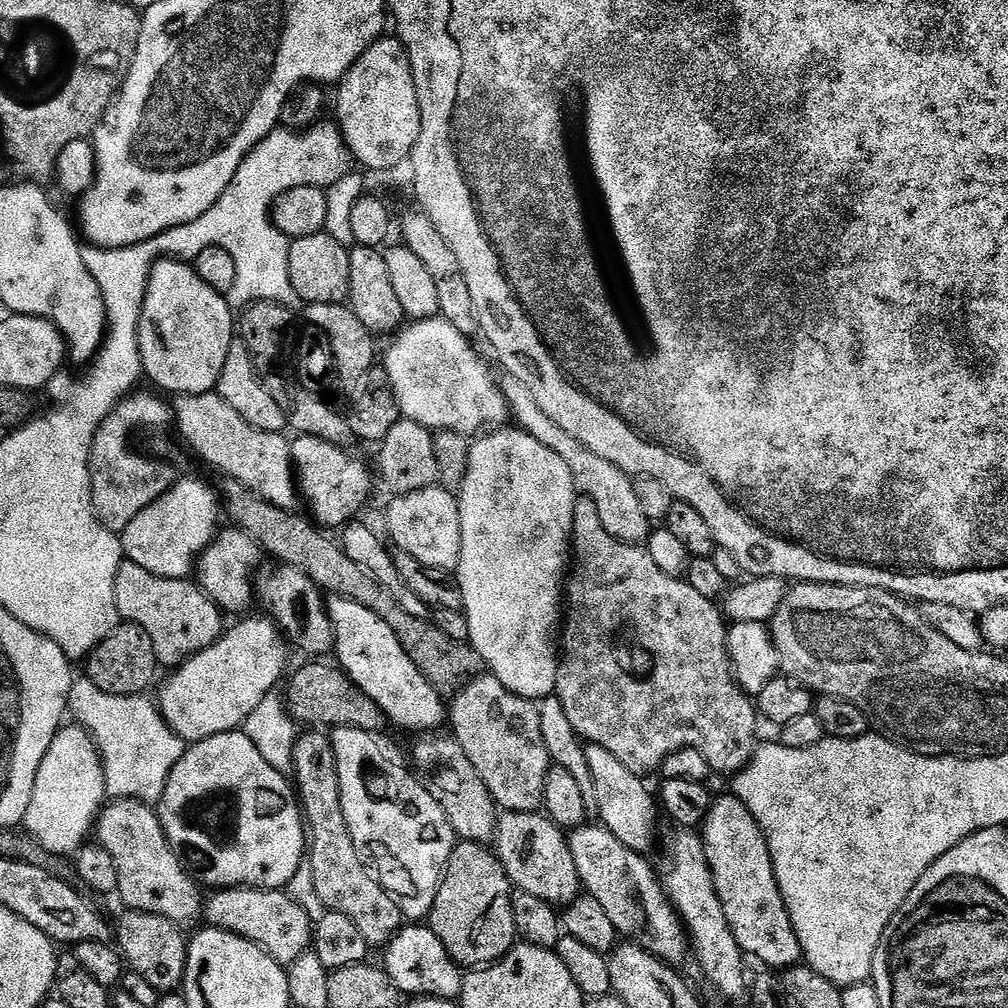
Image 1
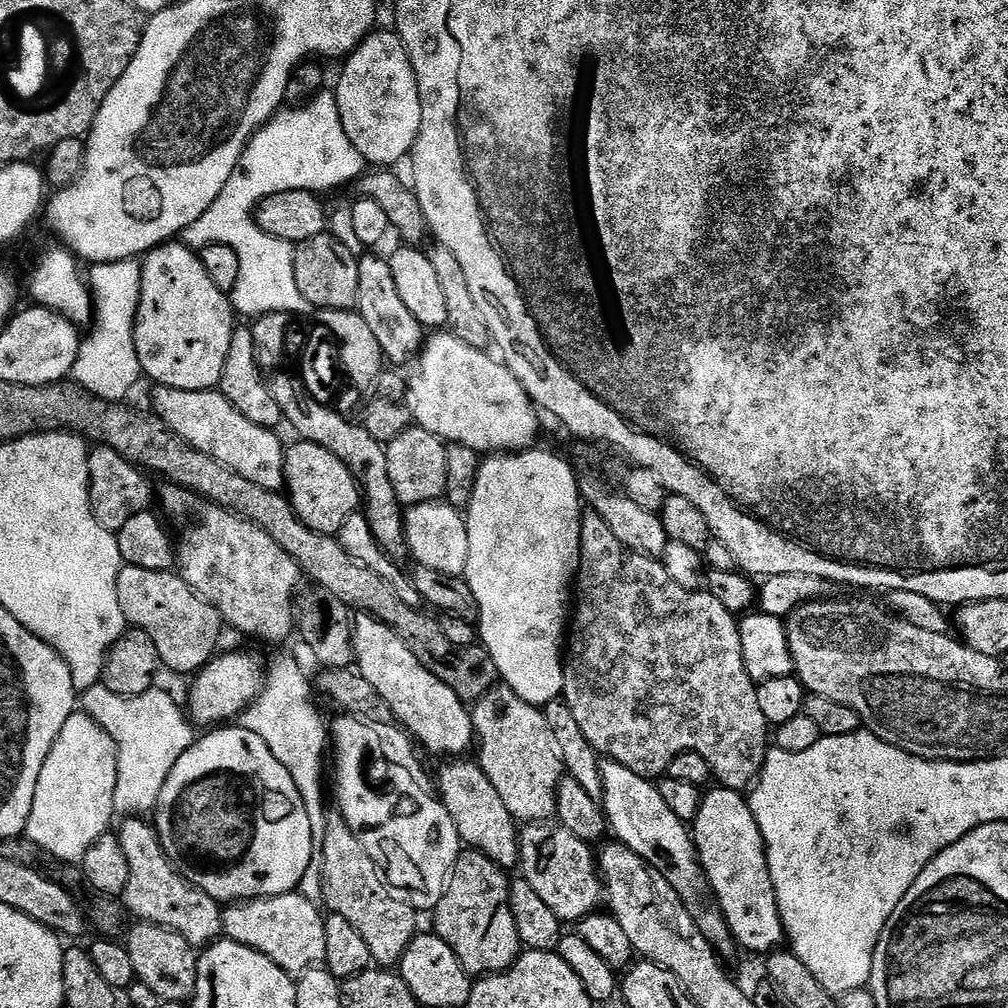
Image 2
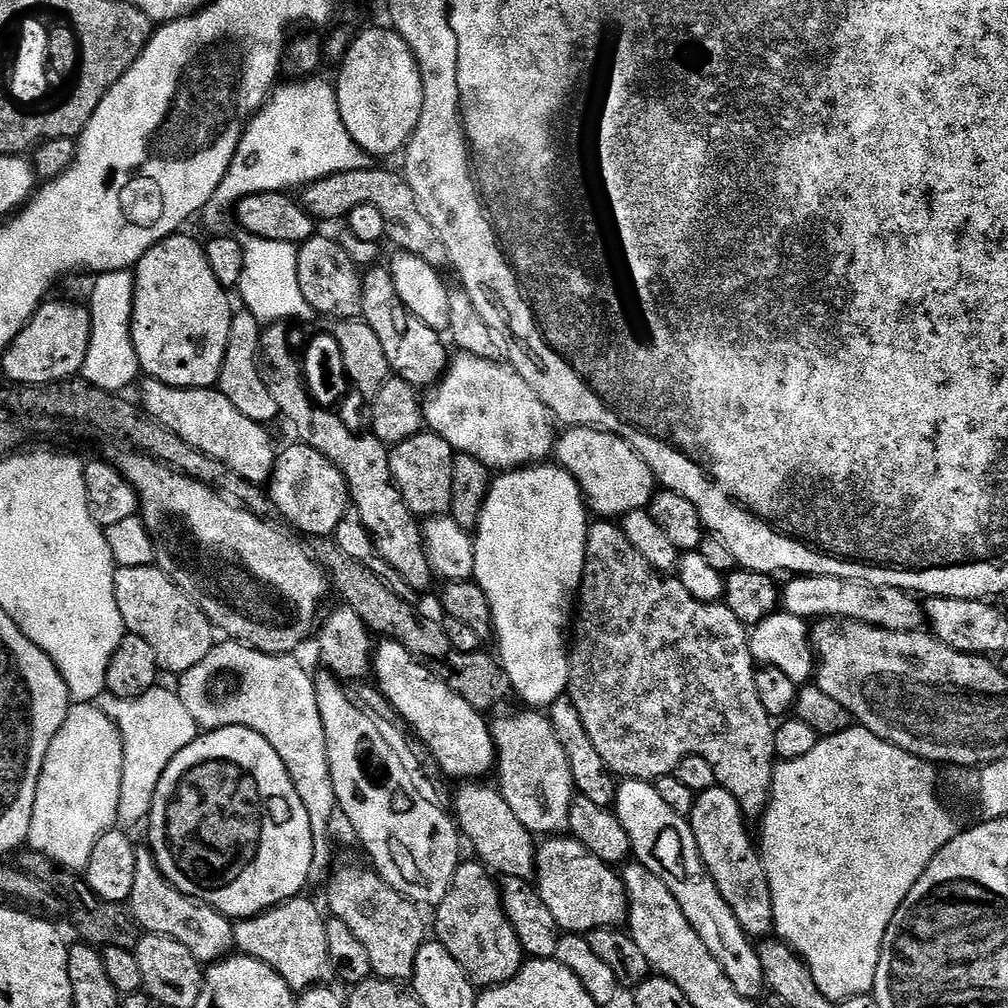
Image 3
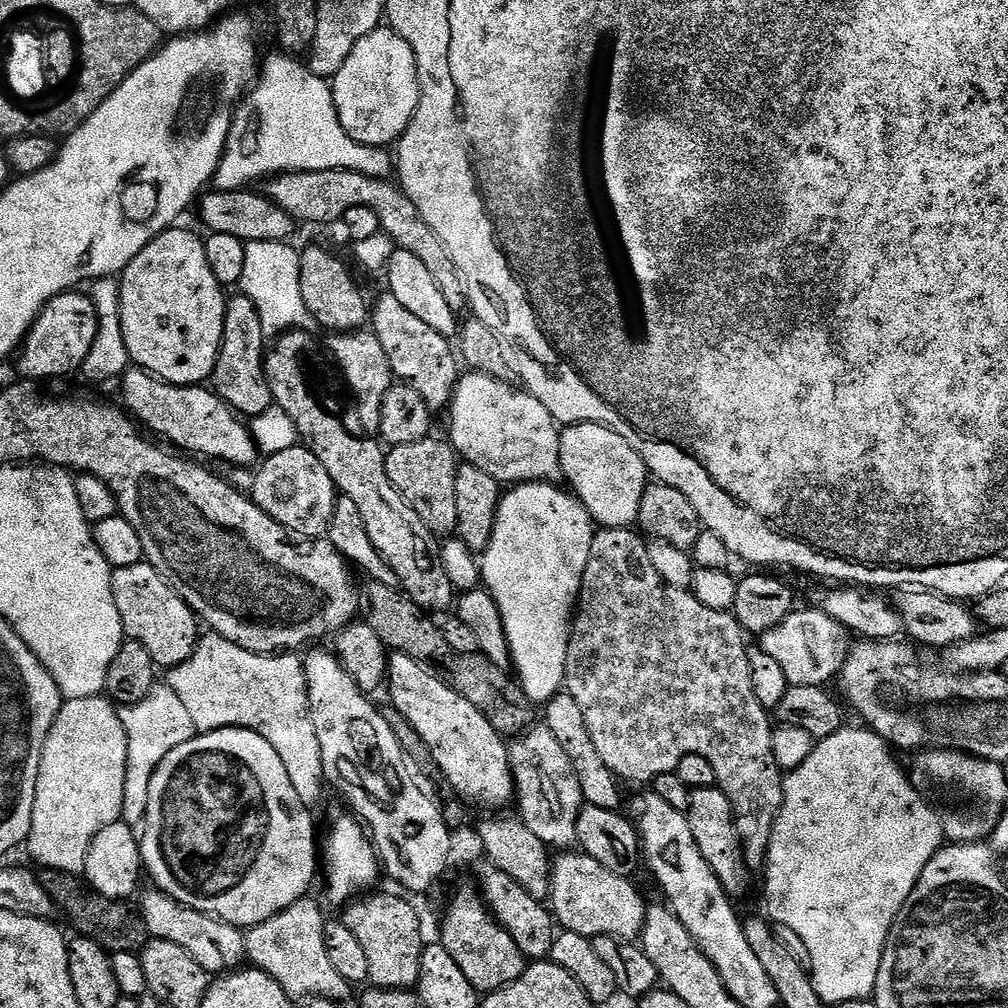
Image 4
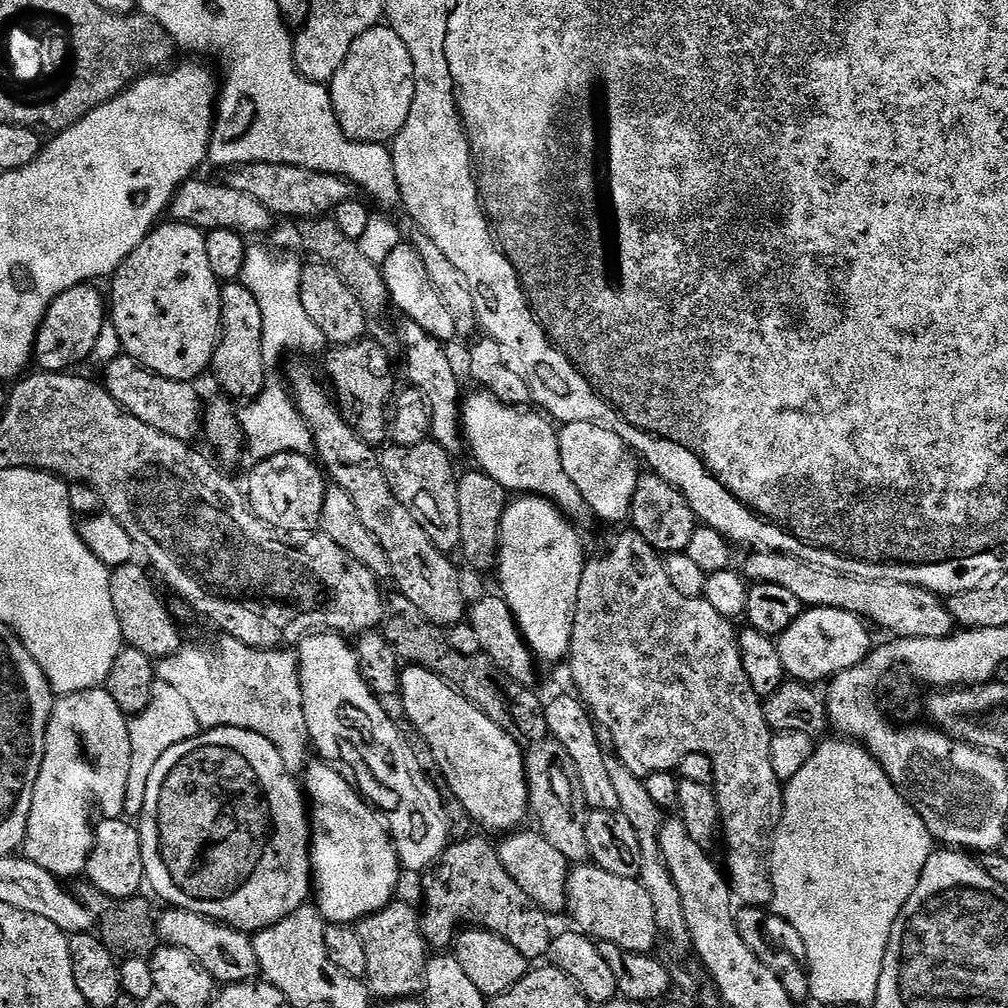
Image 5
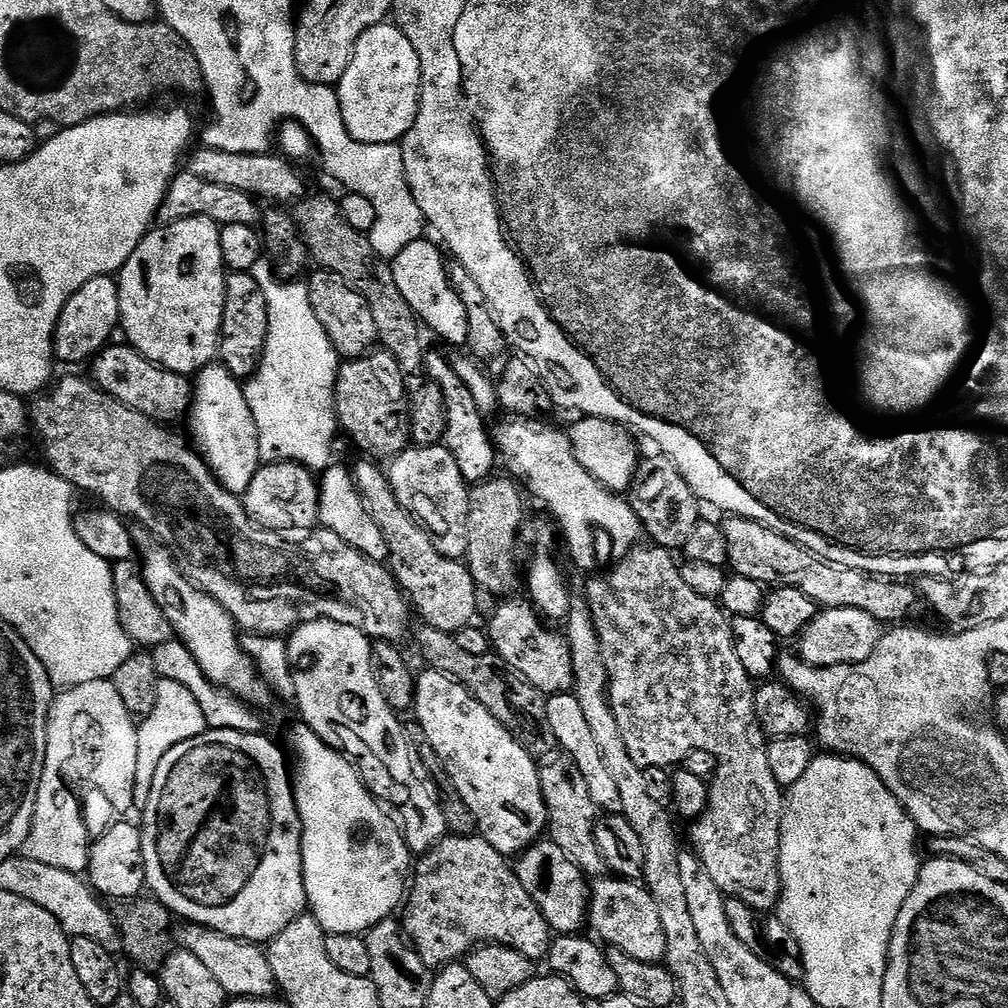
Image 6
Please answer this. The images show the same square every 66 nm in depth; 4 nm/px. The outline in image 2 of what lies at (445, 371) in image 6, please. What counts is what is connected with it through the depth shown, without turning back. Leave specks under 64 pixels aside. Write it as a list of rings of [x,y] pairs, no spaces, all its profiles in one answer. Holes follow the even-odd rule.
[[[364,254],[358,259],[358,298],[356,299],[355,311],[370,325],[374,339],[378,346],[382,346],[384,359],[389,365],[407,365],[417,355],[418,349],[426,339],[424,325],[410,314],[406,302],[398,298],[398,286],[394,282],[394,273],[390,271],[387,259],[382,255],[370,256]]]

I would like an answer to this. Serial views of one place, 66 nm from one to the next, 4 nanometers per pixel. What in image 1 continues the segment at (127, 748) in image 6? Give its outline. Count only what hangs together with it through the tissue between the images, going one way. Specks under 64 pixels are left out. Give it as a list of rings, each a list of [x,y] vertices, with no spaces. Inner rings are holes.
[[[61,727],[57,732],[54,742],[50,742],[50,750],[46,750],[46,758],[42,758],[42,766],[38,766],[34,794],[30,794],[30,806],[26,810],[23,822],[26,831],[53,857],[68,855],[71,857],[79,852],[89,839],[94,828],[94,821],[106,804],[104,763],[100,760],[100,752],[96,749],[96,743],[85,728],[68,727]]]

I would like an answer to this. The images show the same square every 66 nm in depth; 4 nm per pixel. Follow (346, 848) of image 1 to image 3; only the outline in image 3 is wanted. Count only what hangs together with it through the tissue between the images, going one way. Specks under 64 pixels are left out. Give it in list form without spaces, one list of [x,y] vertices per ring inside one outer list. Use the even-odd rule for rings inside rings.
[[[337,863],[326,885],[327,892],[327,911],[346,922],[346,927],[366,946],[373,973],[382,980],[411,981],[414,958],[418,958],[418,950],[426,942],[423,911],[391,888],[379,872],[360,864]]]

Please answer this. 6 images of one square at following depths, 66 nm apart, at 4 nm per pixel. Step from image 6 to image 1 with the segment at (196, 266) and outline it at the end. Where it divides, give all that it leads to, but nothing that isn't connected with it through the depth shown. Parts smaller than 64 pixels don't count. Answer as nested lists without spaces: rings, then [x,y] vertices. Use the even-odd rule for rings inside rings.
[[[171,258],[157,260],[148,275],[148,285],[144,291],[138,322],[138,346],[144,376],[152,379],[157,384],[155,385],[157,389],[165,388],[165,390],[160,389],[165,393],[189,396],[211,392],[222,374],[222,366],[226,366],[226,354],[230,350],[233,339],[234,308],[229,297],[214,290],[214,286],[206,286],[206,282],[198,278],[196,269],[191,263]]]

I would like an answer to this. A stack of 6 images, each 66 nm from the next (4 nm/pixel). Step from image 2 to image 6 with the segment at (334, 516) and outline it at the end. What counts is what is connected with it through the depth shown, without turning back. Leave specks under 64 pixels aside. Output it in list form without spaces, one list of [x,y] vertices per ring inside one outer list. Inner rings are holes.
[[[280,462],[261,463],[250,486],[242,493],[246,514],[260,528],[288,530],[292,534],[303,534],[317,527],[320,519],[320,485],[317,477],[300,464]]]

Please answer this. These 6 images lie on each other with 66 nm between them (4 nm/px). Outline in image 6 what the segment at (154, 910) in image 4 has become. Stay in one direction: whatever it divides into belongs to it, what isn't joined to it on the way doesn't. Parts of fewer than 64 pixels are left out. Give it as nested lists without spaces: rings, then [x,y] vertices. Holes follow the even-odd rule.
[[[191,922],[183,925],[185,928],[178,932],[178,944],[181,949],[194,958],[198,958],[206,970],[218,981],[218,986],[232,998],[272,998],[277,995],[274,970],[270,970],[268,953],[261,945],[253,944],[247,940],[236,940],[216,932],[213,928],[205,928],[203,924]]]

